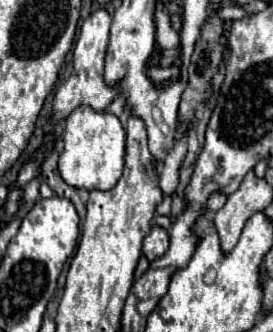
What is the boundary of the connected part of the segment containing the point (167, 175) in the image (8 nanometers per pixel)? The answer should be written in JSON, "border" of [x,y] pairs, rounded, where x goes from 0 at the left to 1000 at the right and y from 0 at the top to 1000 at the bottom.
{"border":[[[678,404],[634,446],[634,458],[604,476],[590,518],[582,518],[582,566],[597,572],[597,584],[634,584],[648,554],[656,554],[656,500],[685,464],[685,416],[692,404]]]}

